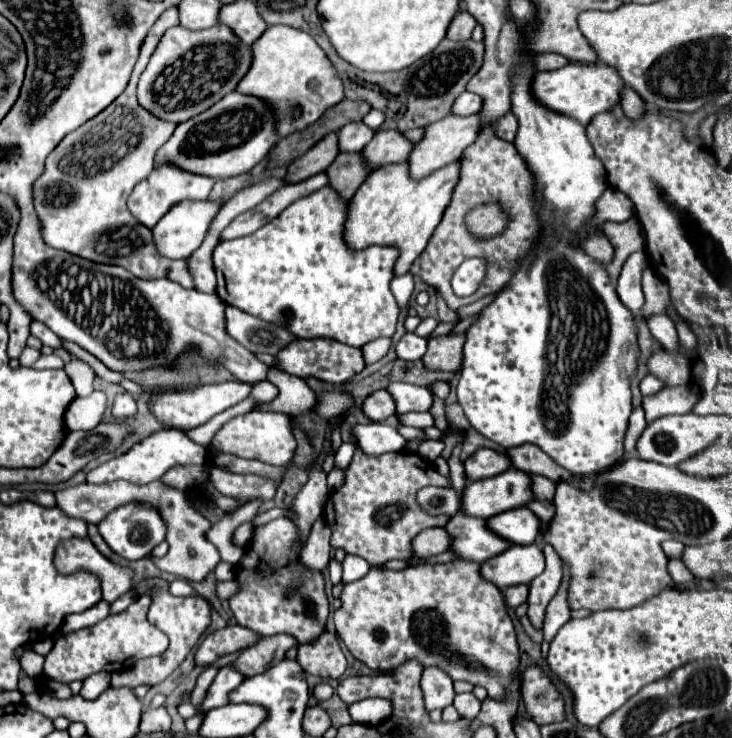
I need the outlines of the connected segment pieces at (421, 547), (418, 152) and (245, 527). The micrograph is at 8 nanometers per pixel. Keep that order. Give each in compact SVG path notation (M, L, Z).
M429 528L415 538L415 556L429 558L449 550L449 546L451 546L451 538L445 528Z
M449 114L443 120L437 120L435 124L427 126L423 140L415 144L415 148L413 148L411 156L409 156L411 176L413 178L423 178L429 172L433 172L433 170L449 164L451 160L459 160L461 154L463 154L463 150L477 140L481 128L483 128L481 114L471 114L471 116L455 116L455 114Z
M251 522L243 523L233 533L232 542L240 547L245 546L252 535L252 529L254 529Z

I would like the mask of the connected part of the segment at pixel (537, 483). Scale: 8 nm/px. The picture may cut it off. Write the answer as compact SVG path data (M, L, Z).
M531 476L531 478L533 478L533 488L535 488L535 498L537 500L553 500L555 484L551 484L551 480L543 480L541 476Z

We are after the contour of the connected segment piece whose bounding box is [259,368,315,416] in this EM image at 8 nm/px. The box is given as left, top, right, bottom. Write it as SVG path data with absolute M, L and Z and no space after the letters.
M271 368L267 380L279 388L279 396L269 404L261 404L259 410L285 412L289 416L297 416L297 414L305 414L305 412L313 410L315 392L307 386L307 382L303 378L297 378L293 374L285 374L281 370Z

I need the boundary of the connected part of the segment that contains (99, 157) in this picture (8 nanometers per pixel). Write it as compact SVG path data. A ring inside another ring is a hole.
M171 7L159 16L151 32L147 34L147 40L143 42L139 62L135 64L133 76L125 92L99 116L85 122L81 128L61 140L61 144L47 158L45 174L35 182L33 200L39 220L43 224L43 238L49 246L65 250L69 254L77 254L91 262L115 262L115 266L123 266L137 278L169 278L183 288L195 288L195 282L189 280L193 276L187 258L179 260L179 278L173 278L173 274L161 274L161 254L149 238L145 238L147 242L139 244L139 222L127 208L127 198L133 186L141 178L151 174L157 150L171 138L177 128L177 124L163 122L153 116L135 98L141 72L145 70L165 30L175 24L179 24L177 7ZM123 226L129 228L129 232L125 230L125 256L121 258L117 254L119 246L99 246L99 240L121 230Z

